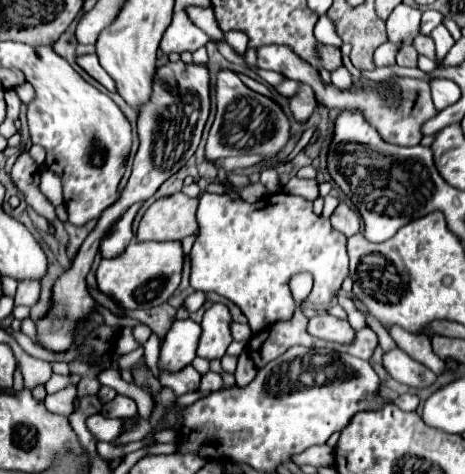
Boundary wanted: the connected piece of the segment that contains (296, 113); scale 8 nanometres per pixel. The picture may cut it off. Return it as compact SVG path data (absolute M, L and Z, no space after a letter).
M299 84L299 90L289 100L291 118L303 124L303 122L309 120L313 110L315 110L315 92L313 92L313 88L309 84Z

